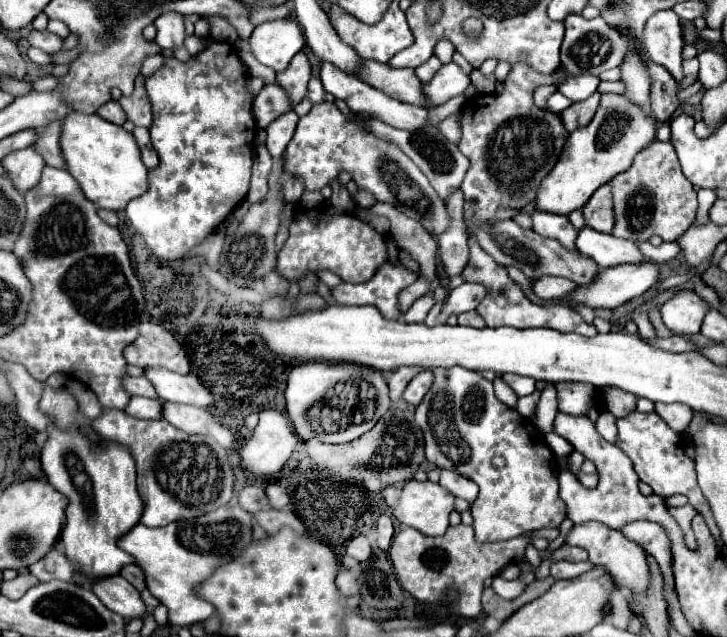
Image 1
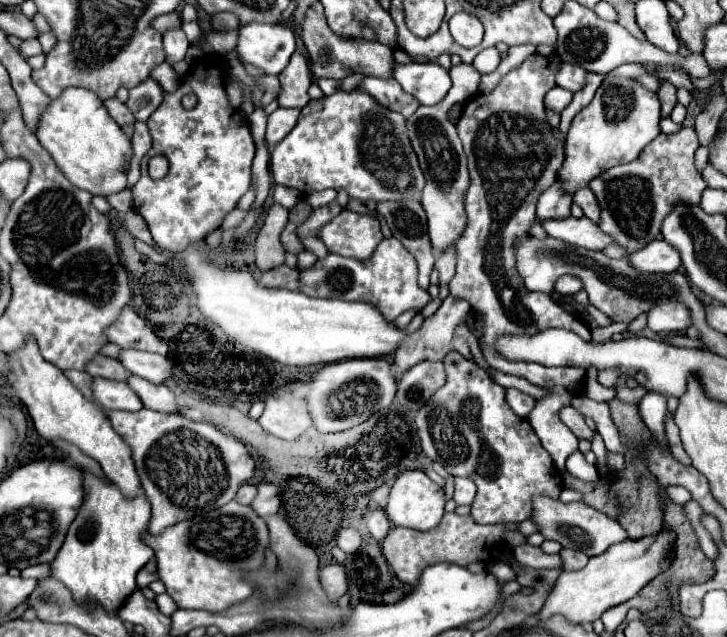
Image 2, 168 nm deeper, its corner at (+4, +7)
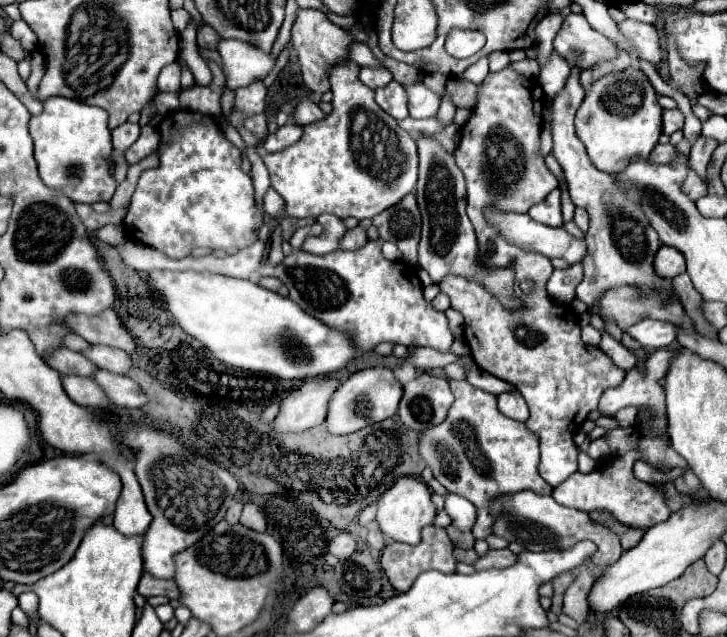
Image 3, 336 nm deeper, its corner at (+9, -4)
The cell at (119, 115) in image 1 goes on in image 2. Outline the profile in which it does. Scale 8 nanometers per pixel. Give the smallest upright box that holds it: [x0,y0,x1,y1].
[105,99,135,127]

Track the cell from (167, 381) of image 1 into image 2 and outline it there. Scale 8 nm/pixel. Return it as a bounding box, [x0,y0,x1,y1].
[119,349,171,383]

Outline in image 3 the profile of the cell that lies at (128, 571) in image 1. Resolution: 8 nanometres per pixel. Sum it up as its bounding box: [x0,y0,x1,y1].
[138,572,178,598]

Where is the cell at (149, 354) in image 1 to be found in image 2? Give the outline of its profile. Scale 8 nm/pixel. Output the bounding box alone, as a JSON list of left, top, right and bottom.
[105,307,169,355]

